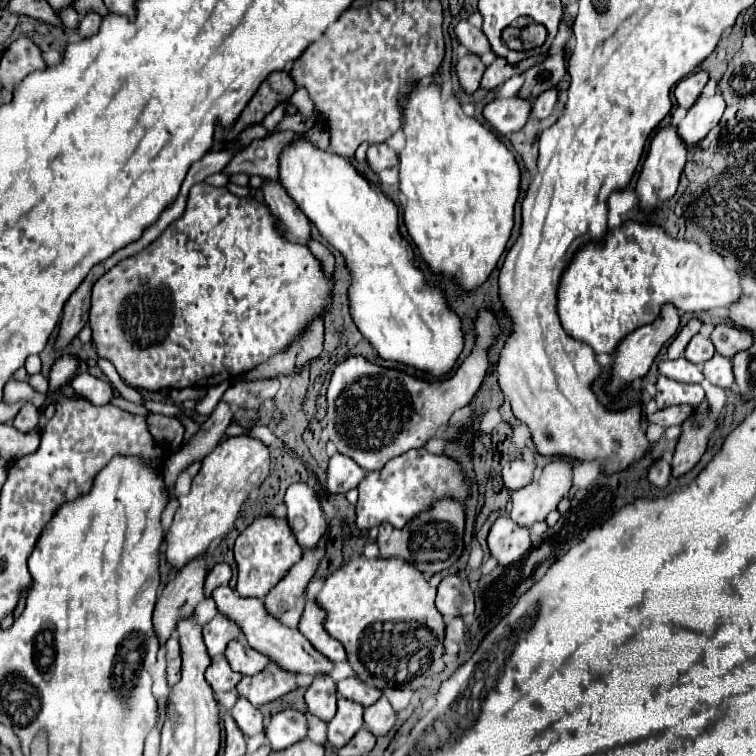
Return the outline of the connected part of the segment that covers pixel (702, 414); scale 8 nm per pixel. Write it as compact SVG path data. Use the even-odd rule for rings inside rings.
M707 402L699 404L695 408L695 412L683 422L683 432L671 462L671 470L673 476L683 476L687 474L703 456L705 448L707 448L707 440L715 430L715 420L709 418L707 412Z

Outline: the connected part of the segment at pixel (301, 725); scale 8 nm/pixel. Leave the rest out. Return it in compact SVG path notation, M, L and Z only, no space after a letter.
M293 708L281 710L271 716L271 720L267 722L263 732L273 750L283 750L305 738L305 734L307 734L305 714L297 712Z

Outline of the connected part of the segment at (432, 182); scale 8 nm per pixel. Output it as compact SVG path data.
M441 86L415 88L405 104L405 148L401 150L401 192L407 196L403 212L409 236L433 274L449 276L465 292L479 288L495 270L513 228L513 208L519 198L521 170L515 156L479 120L465 116L457 98L441 100Z

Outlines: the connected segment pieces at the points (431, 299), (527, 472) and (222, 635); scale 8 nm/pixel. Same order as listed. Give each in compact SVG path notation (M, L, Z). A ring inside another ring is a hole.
M295 136L281 150L279 180L265 178L261 190L273 216L279 218L281 232L291 242L307 244L311 236L311 228L309 228L309 220L311 220L321 232L321 236L345 256L347 268L353 276L353 284L349 288L353 322L357 324L361 334L371 342L371 346L379 352L379 356L385 360L399 360L407 366L415 366L419 370L431 372L433 376L447 374L453 368L459 352L463 350L461 320L457 314L449 310L449 304L445 302L443 292L439 288L427 286L423 272L415 266L415 252L411 244L407 244L399 234L397 206L387 196L383 196L375 184L367 182L351 166L347 158L319 150L315 148L315 144L309 144L309 140L303 140L303 136Z
M513 460L503 466L503 484L509 490L519 490L527 486L533 478L535 464L527 464L523 460Z
M217 614L209 624L203 626L203 640L211 658L223 654L227 642L239 636L241 636L241 630L221 614Z

